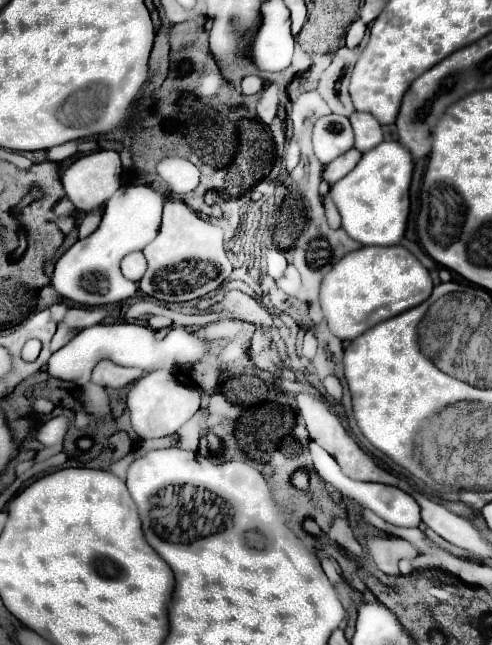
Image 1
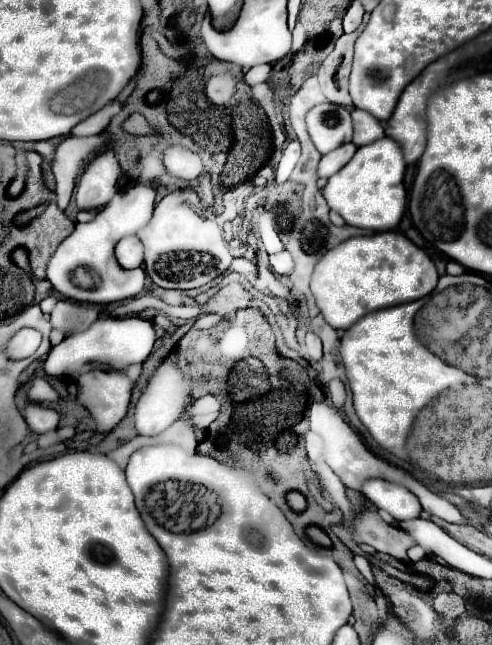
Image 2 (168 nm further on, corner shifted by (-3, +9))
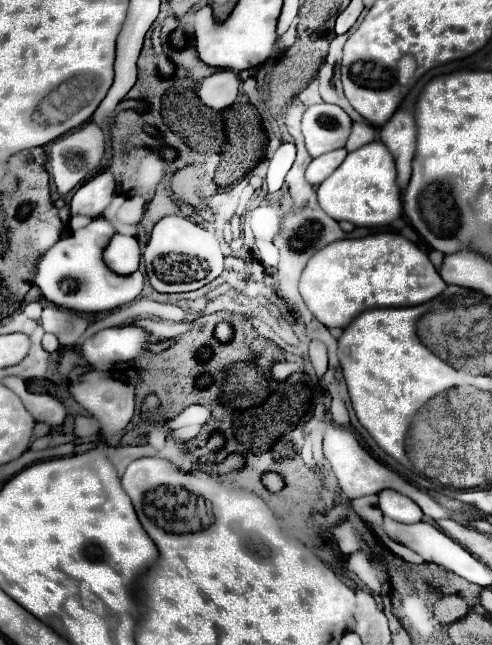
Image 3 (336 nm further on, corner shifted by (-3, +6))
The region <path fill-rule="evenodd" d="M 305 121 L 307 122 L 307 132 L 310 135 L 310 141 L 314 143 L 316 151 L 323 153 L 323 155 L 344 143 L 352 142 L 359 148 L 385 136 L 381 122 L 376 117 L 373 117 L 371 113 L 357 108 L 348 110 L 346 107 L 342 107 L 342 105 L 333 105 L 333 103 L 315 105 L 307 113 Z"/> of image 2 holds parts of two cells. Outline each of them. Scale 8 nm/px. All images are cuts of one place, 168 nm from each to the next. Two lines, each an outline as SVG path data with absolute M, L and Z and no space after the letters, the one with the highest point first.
M315 105L305 117L310 141L319 153L329 153L344 143L352 142L353 126L350 110L342 105Z
M352 108L350 117L353 126L352 143L357 148L362 147L362 145L369 145L376 139L385 136L381 122L376 117L373 117L371 113L363 109Z

